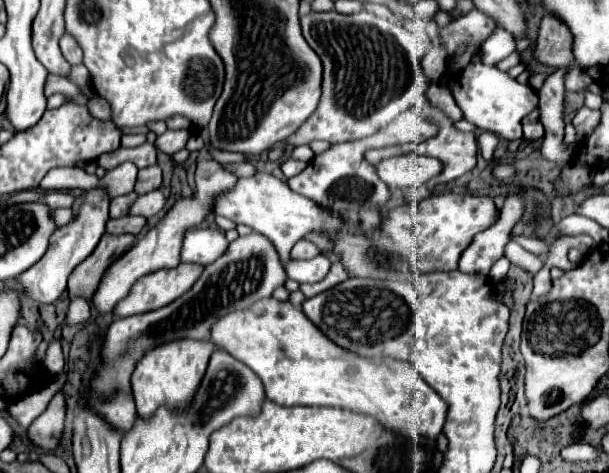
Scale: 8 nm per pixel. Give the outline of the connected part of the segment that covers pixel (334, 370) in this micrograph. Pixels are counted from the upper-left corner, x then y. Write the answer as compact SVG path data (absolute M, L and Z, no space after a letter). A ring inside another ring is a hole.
M264 299L264 303L256 303L256 307L252 307L252 311L240 311L240 315L226 315L224 319L220 319L220 323L216 323L216 327L212 327L212 339L216 339L216 343L220 343L224 347L224 351L228 351L230 355L234 355L238 361L246 363L260 379L262 379L262 385L264 385L264 391L268 393L266 397L278 405L316 405L316 407L344 407L344 409L352 409L352 411L360 411L364 415L376 415L376 419L380 419L380 423L386 423L386 427L390 427L392 431L400 431L400 433L406 433L406 435L412 435L412 437L438 437L438 433L442 431L444 427L444 421L446 421L446 413L448 413L448 403L428 385L424 383L424 379L418 375L418 371L406 363L406 361L394 361L394 359L364 359L364 357L358 357L356 353L350 353L350 351L344 351L336 345L330 343L330 339L326 339L320 329L316 329L310 319L296 307L290 305L290 301L286 303L280 303L276 299Z

